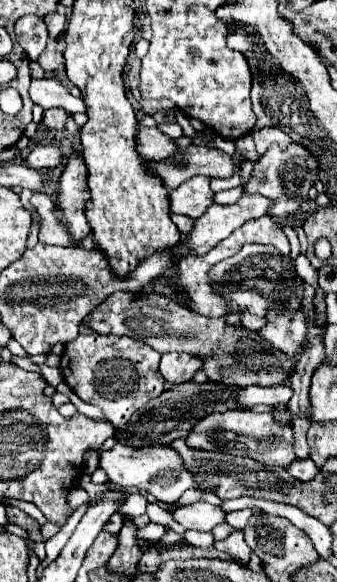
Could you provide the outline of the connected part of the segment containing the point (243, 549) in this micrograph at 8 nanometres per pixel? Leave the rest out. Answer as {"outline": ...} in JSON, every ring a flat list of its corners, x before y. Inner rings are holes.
{"outline":[[234,529,226,539,220,539,214,543,218,551,226,551,238,559,238,563,248,563,250,561,250,547,244,541,244,533,240,529]]}

